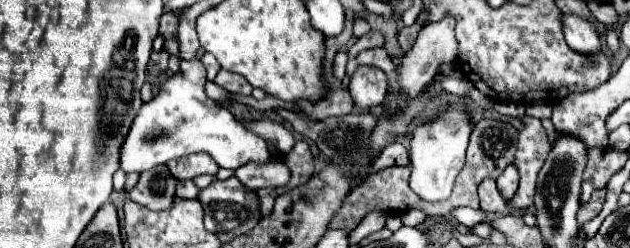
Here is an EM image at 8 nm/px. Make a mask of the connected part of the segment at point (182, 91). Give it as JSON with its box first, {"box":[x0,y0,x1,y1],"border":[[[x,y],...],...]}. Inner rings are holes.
{"box":[121,59,271,173],"border":[[[197,59],[181,61],[179,73],[165,79],[159,85],[157,95],[149,103],[143,103],[143,107],[139,109],[139,113],[131,125],[131,131],[121,147],[121,169],[123,171],[127,171],[127,173],[149,171],[157,165],[165,165],[171,159],[179,159],[183,155],[191,155],[191,153],[199,153],[199,151],[209,153],[215,159],[215,163],[225,169],[237,169],[249,161],[267,161],[271,157],[265,139],[261,139],[255,133],[251,133],[249,129],[245,129],[227,107],[223,107],[223,105],[219,107],[219,103],[215,103],[207,97],[205,83],[207,83],[205,67],[201,61],[197,61]]]}

